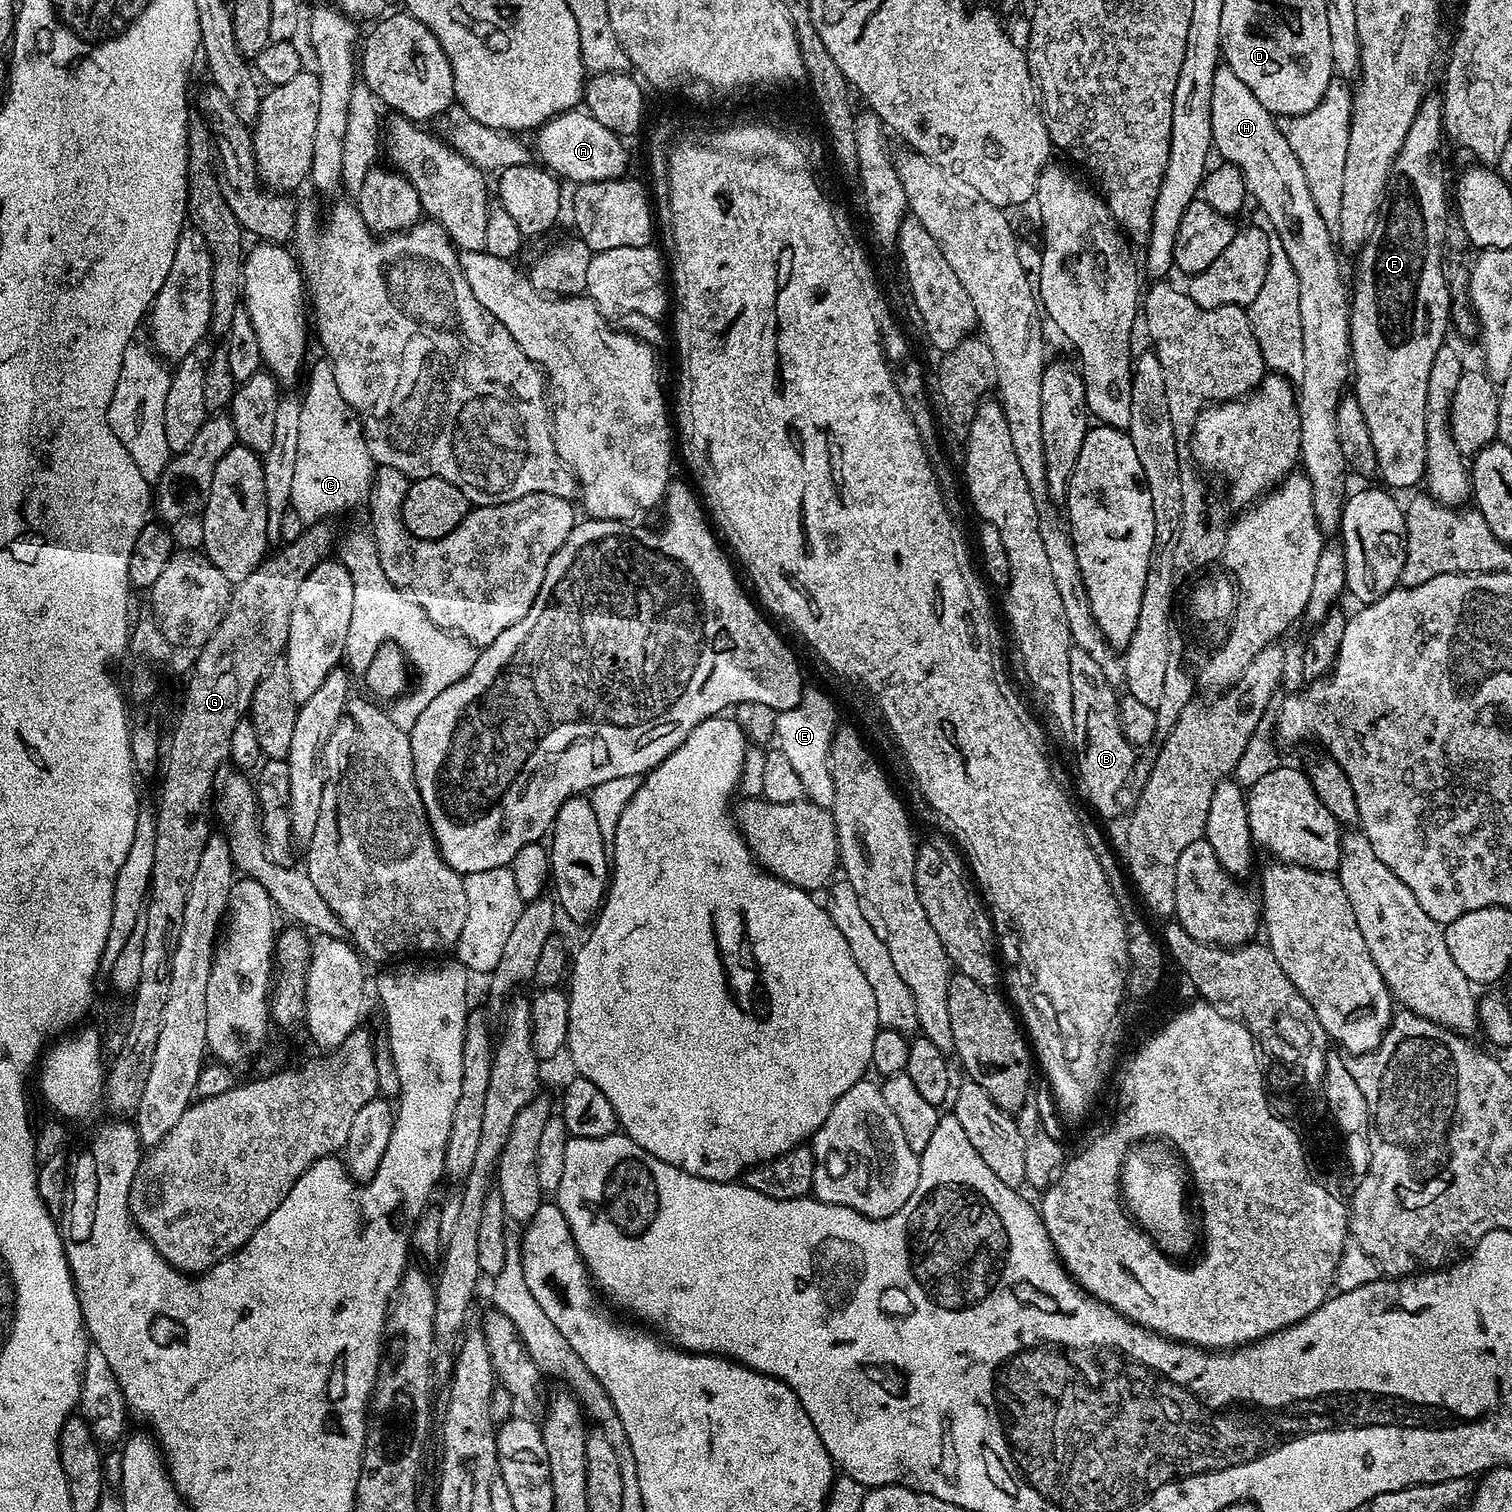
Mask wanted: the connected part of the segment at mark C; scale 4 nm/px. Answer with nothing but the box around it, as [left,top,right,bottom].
[291,358,374,522]

